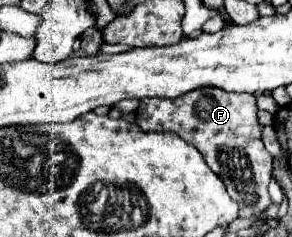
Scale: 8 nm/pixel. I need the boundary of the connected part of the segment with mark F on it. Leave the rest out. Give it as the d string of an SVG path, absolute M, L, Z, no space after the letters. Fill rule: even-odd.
M195 89L195 93L179 99L145 98L137 109L137 125L143 131L173 131L199 149L211 171L225 183L227 193L239 203L239 217L259 215L271 205L267 185L271 181L273 159L261 141L255 95Z

